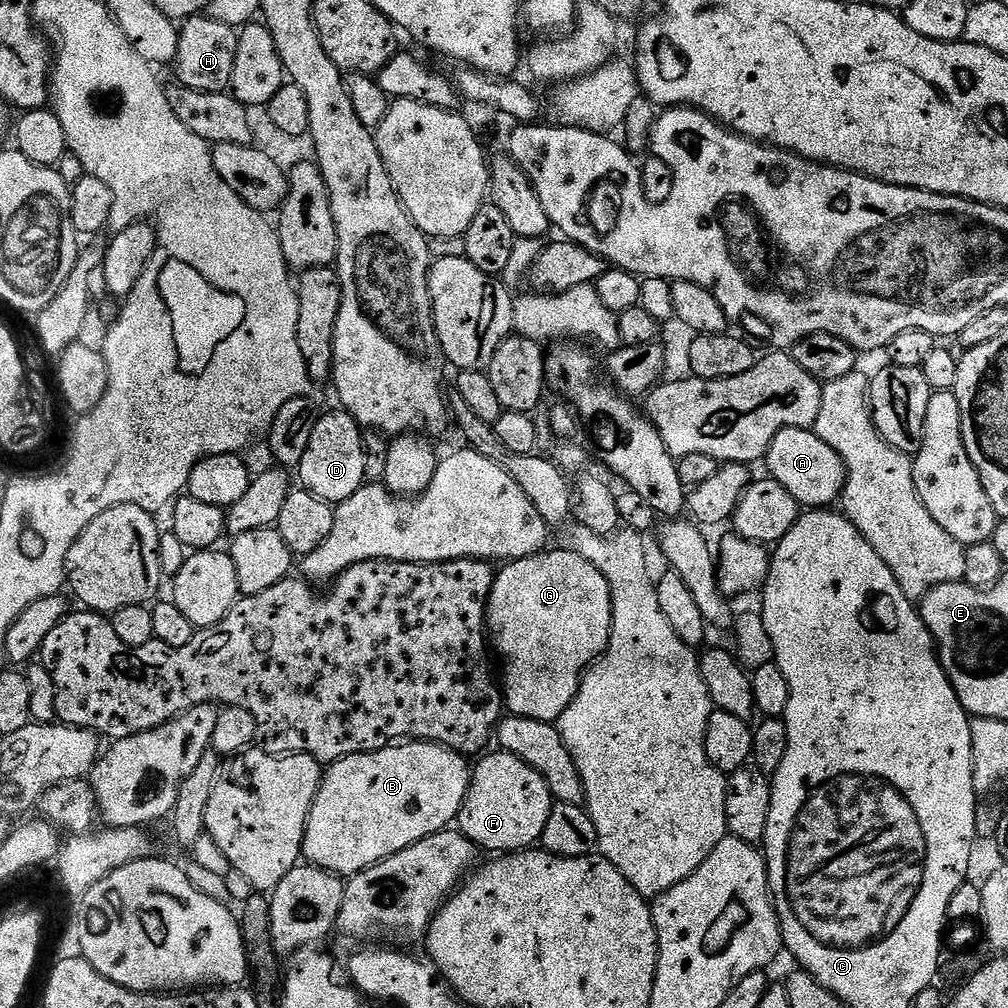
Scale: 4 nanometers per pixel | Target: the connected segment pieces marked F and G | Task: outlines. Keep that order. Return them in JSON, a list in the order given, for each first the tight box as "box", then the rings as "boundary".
[{"box":[458,751,554,854],"boundary":[[[489,751],[475,761],[470,790],[466,794],[464,805],[460,807],[458,828],[466,838],[470,838],[470,842],[476,844],[477,849],[484,851],[485,848],[486,851],[492,852],[488,854],[523,852],[531,849],[539,841],[542,830],[546,830],[546,818],[550,818],[550,810],[554,803],[552,791],[546,778],[542,778],[542,774],[534,770],[534,766],[522,762],[522,758],[509,752],[495,751]]]},{"box":[486,550,612,722],"boundary":[[[541,550],[536,555],[527,556],[521,560],[509,560],[501,567],[504,569],[499,569],[496,572],[496,580],[492,583],[492,589],[488,595],[486,605],[486,628],[490,633],[491,647],[492,644],[496,647],[496,652],[500,655],[500,664],[504,667],[502,695],[507,711],[513,716],[521,716],[522,718],[530,718],[531,720],[556,722],[559,721],[560,716],[566,710],[566,706],[570,706],[574,694],[578,694],[578,686],[584,673],[599,660],[600,655],[606,650],[608,633],[612,631],[612,591],[606,582],[606,578],[602,578],[599,570],[594,566],[590,566],[590,562],[586,562],[586,558],[582,558],[576,552],[566,552],[563,550],[555,550],[556,552],[548,551]]]}]

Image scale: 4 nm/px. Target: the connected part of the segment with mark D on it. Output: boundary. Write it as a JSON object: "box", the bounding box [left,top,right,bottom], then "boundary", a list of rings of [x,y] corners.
{"box":[298,410,366,506],"boundary":[[[335,410],[324,412],[318,426],[314,426],[314,434],[310,438],[310,446],[306,446],[306,454],[302,458],[298,475],[303,491],[312,492],[318,499],[327,500],[335,506],[350,498],[366,481],[366,454],[364,453],[364,432],[360,423],[348,412]]]}

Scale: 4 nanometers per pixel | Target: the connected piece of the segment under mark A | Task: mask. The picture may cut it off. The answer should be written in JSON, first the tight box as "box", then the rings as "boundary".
{"box":[766,428,848,510],"boundary":[[[787,428],[774,434],[774,442],[768,447],[766,465],[771,479],[782,486],[782,490],[790,490],[790,494],[801,506],[808,510],[824,510],[841,499],[844,494],[844,483],[848,475],[844,469],[842,458],[818,438],[810,428]]]}

